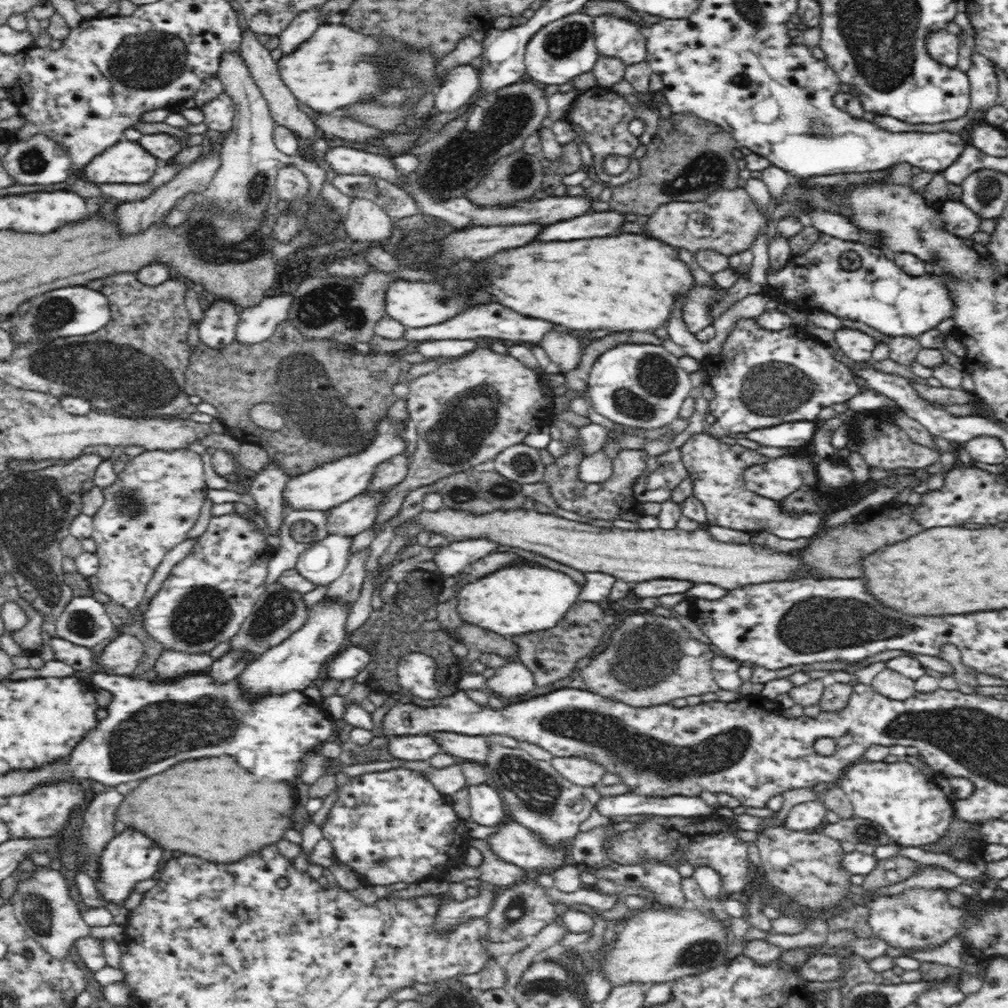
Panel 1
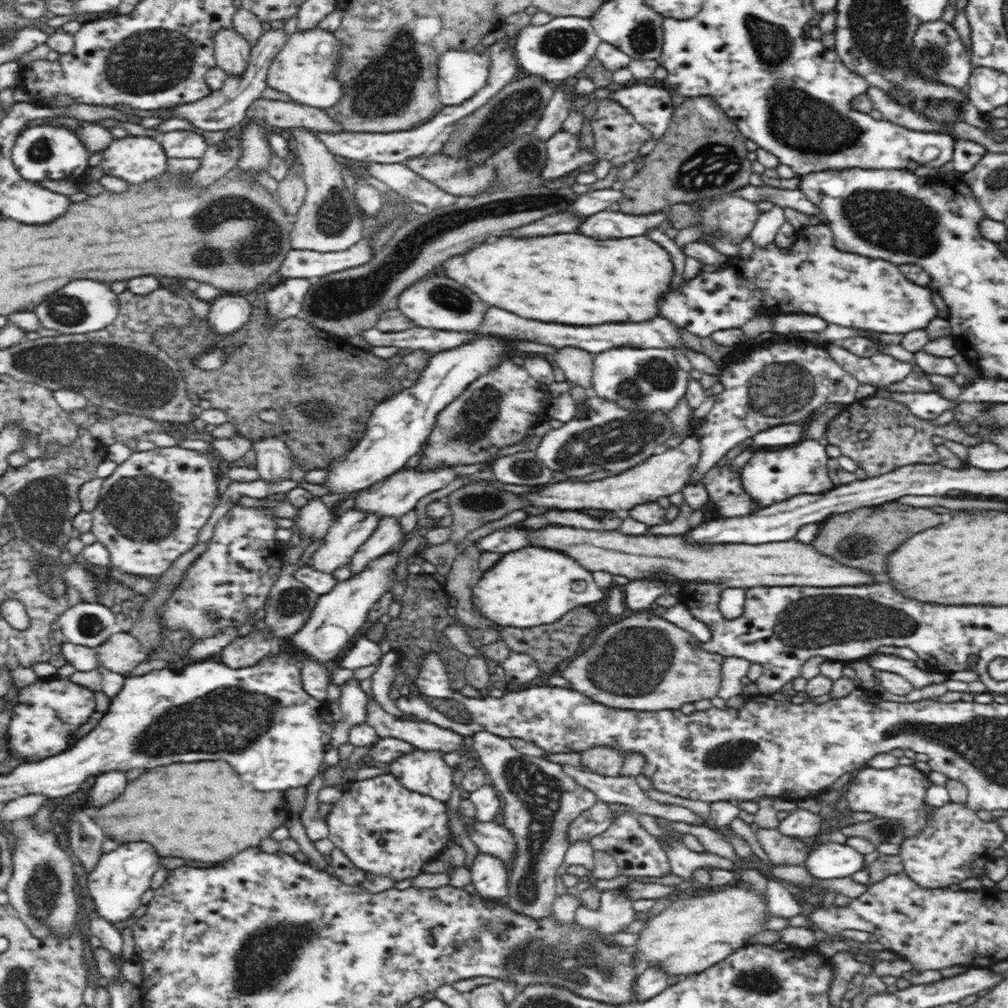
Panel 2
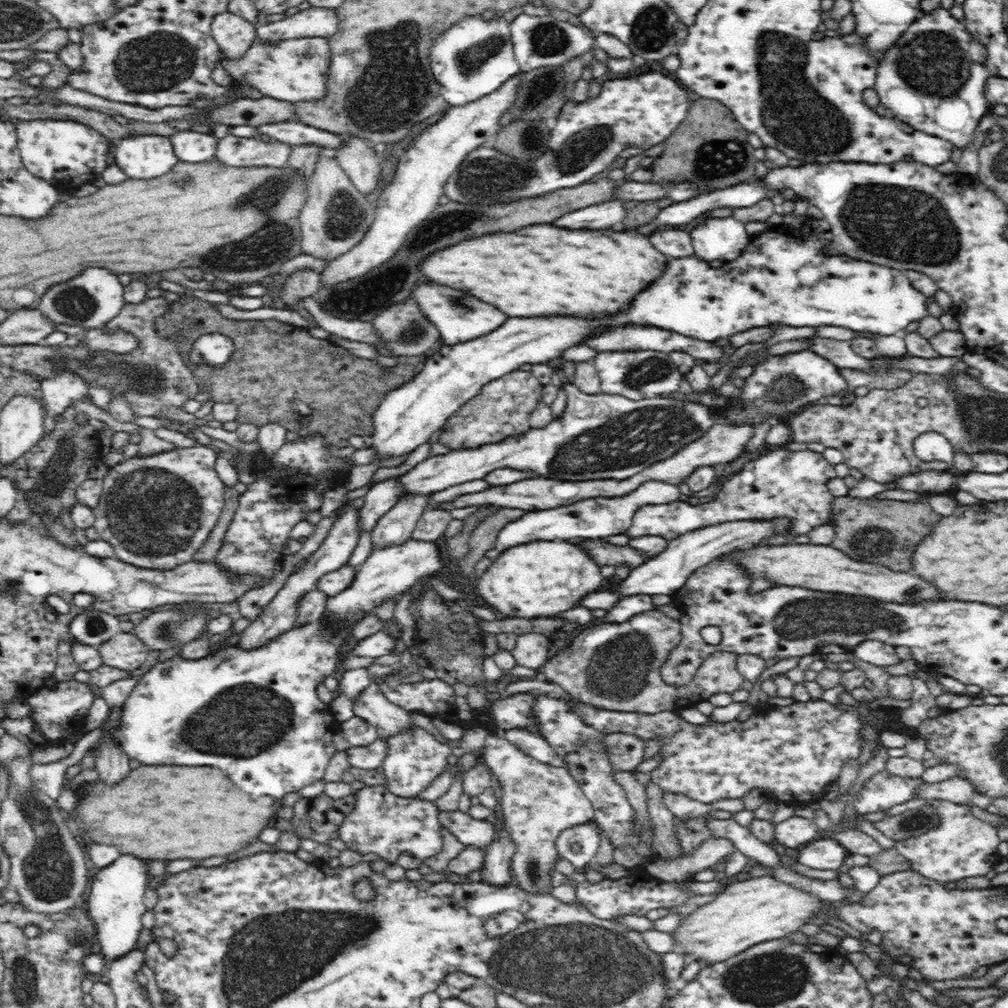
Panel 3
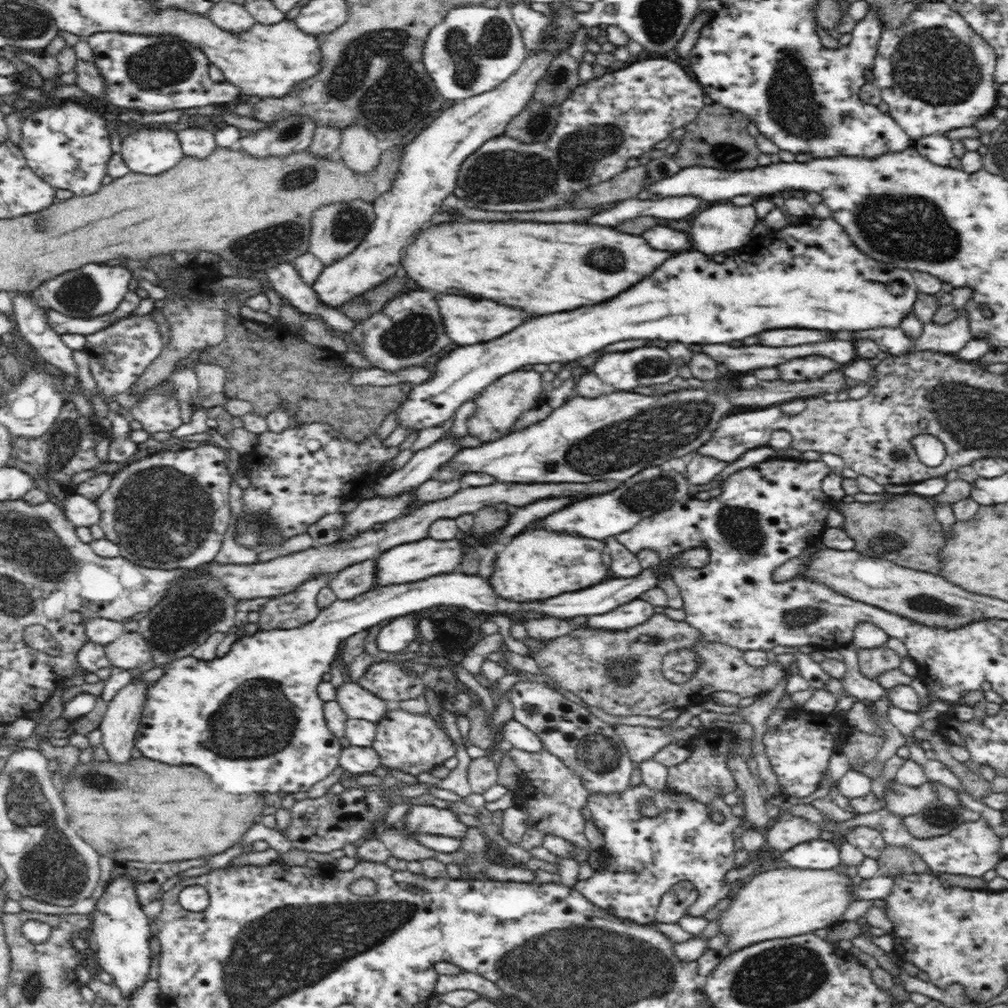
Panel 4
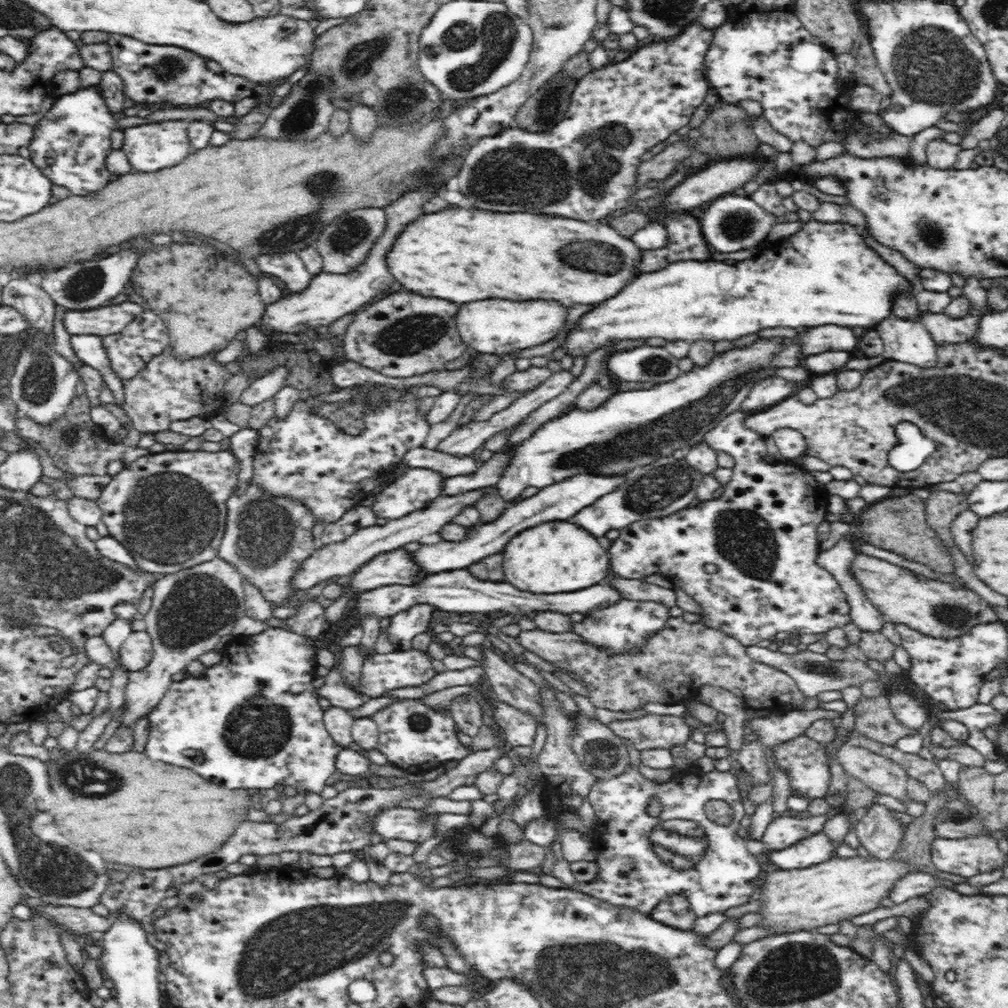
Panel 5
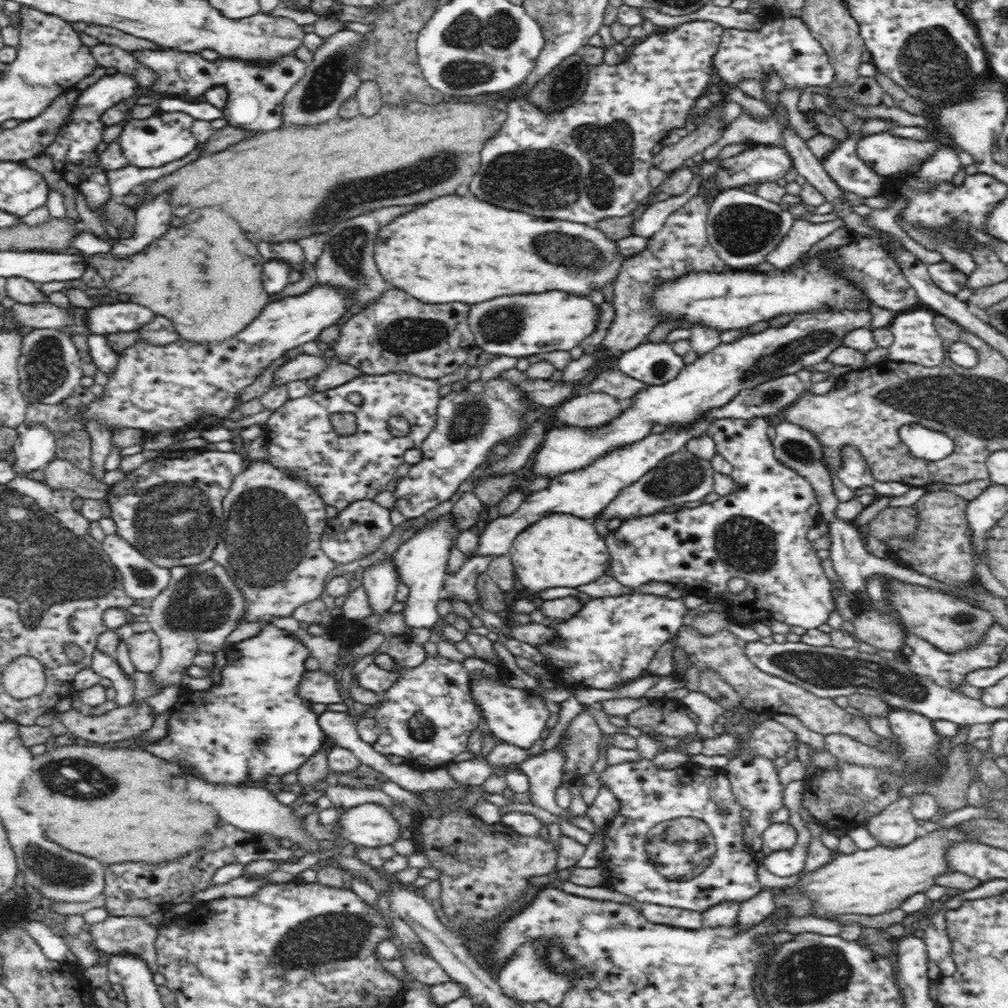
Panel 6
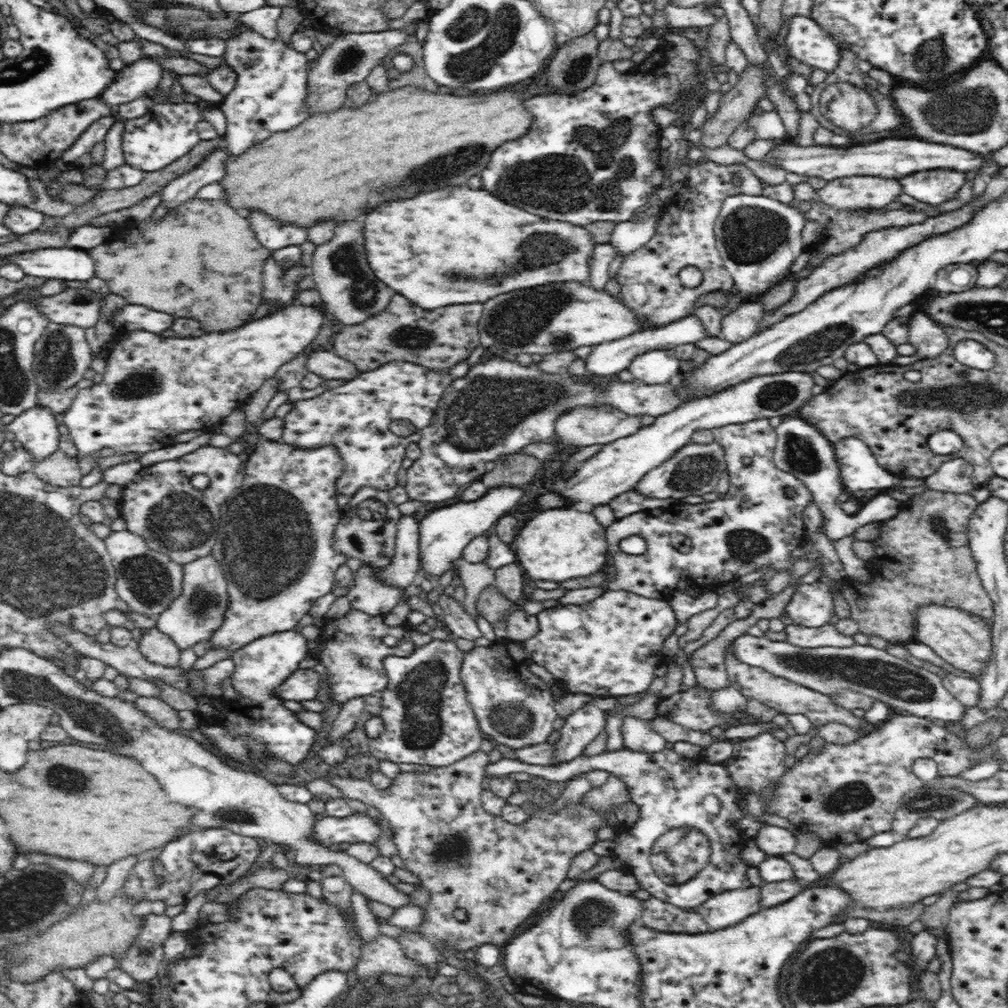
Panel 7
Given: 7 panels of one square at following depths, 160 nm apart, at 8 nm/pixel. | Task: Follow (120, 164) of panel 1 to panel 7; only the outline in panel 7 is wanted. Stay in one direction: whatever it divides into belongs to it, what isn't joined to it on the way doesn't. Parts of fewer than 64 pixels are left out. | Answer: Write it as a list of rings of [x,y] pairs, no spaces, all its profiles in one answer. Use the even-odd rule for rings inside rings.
[[[194,100],[185,103],[160,103],[143,117],[124,120],[122,146],[125,162],[131,167],[154,172],[182,158],[191,152],[201,141],[196,126],[204,120],[200,108],[194,105]]]

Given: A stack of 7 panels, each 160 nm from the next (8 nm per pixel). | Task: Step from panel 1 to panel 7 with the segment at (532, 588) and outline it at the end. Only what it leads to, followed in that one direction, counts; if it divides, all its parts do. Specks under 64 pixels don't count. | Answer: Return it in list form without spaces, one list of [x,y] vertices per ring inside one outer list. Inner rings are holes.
[[[554,508],[536,514],[528,524],[524,523],[510,545],[516,562],[530,580],[552,580],[564,582],[570,578],[582,578],[598,572],[607,554],[607,535],[594,514],[578,512],[572,508]]]

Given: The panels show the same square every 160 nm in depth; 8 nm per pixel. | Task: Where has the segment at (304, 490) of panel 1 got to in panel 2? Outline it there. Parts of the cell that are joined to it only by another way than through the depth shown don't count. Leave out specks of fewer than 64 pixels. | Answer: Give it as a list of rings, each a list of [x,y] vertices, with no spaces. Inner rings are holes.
[[[488,335],[429,357],[429,364],[415,383],[406,385],[402,392],[386,402],[382,400],[382,404],[372,409],[363,437],[334,466],[329,466],[319,485],[328,494],[350,494],[399,471],[412,456],[421,452],[420,448],[435,428],[438,414],[479,377],[500,365],[500,358],[506,358],[510,352],[510,348],[502,346],[502,340]]]

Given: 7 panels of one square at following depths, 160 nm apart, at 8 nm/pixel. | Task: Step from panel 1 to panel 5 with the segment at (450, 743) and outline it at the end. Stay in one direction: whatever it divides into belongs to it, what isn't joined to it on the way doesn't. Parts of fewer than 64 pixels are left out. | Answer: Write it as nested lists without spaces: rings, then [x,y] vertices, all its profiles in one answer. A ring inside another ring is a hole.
[[[335,668],[325,677],[324,685],[317,689],[317,694],[328,698],[332,706],[348,711],[360,709],[368,699],[356,688],[346,685]]]

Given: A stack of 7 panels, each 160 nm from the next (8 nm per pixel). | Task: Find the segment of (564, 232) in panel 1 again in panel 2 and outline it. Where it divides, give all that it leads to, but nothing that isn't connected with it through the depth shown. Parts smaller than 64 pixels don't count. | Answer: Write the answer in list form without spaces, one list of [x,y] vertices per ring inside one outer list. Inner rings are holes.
[[[665,211],[640,216],[622,214],[622,212],[598,212],[586,218],[578,226],[578,232],[596,240],[628,238],[628,236],[640,236],[650,228],[657,228],[658,224],[662,224],[665,220]]]

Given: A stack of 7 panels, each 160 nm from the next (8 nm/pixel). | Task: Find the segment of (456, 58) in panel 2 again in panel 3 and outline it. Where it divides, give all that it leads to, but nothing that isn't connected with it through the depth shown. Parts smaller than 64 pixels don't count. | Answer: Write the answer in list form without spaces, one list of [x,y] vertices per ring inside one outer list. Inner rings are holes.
[[[472,16],[448,28],[430,48],[430,66],[439,84],[438,91],[452,106],[474,102],[522,72],[512,49],[509,24],[502,16],[490,22]]]

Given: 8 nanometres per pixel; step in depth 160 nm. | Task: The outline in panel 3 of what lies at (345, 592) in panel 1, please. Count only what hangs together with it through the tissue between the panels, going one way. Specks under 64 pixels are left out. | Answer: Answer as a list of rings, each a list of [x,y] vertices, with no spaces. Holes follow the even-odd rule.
[[[428,495],[402,497],[386,512],[370,532],[373,549],[398,546],[410,539],[411,532],[426,511]]]

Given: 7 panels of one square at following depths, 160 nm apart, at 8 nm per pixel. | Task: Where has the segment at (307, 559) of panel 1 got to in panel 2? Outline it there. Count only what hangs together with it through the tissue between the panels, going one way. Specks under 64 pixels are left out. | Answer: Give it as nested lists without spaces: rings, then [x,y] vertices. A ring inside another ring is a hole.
[[[348,510],[331,525],[320,546],[310,554],[310,569],[330,574],[351,562],[354,553],[372,536],[379,519],[372,514]]]

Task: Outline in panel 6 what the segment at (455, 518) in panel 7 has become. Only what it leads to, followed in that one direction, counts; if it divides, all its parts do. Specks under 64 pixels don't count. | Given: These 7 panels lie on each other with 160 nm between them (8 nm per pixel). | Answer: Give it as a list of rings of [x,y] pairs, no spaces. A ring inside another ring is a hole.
[[[450,518],[432,521],[428,528],[418,532],[416,536],[407,536],[403,543],[392,552],[388,561],[398,573],[398,579],[409,589],[407,601],[400,607],[404,623],[412,628],[430,628],[440,620],[436,610],[438,600],[442,599],[442,582],[447,574],[447,562],[450,546],[455,545],[460,530],[456,530]]]

